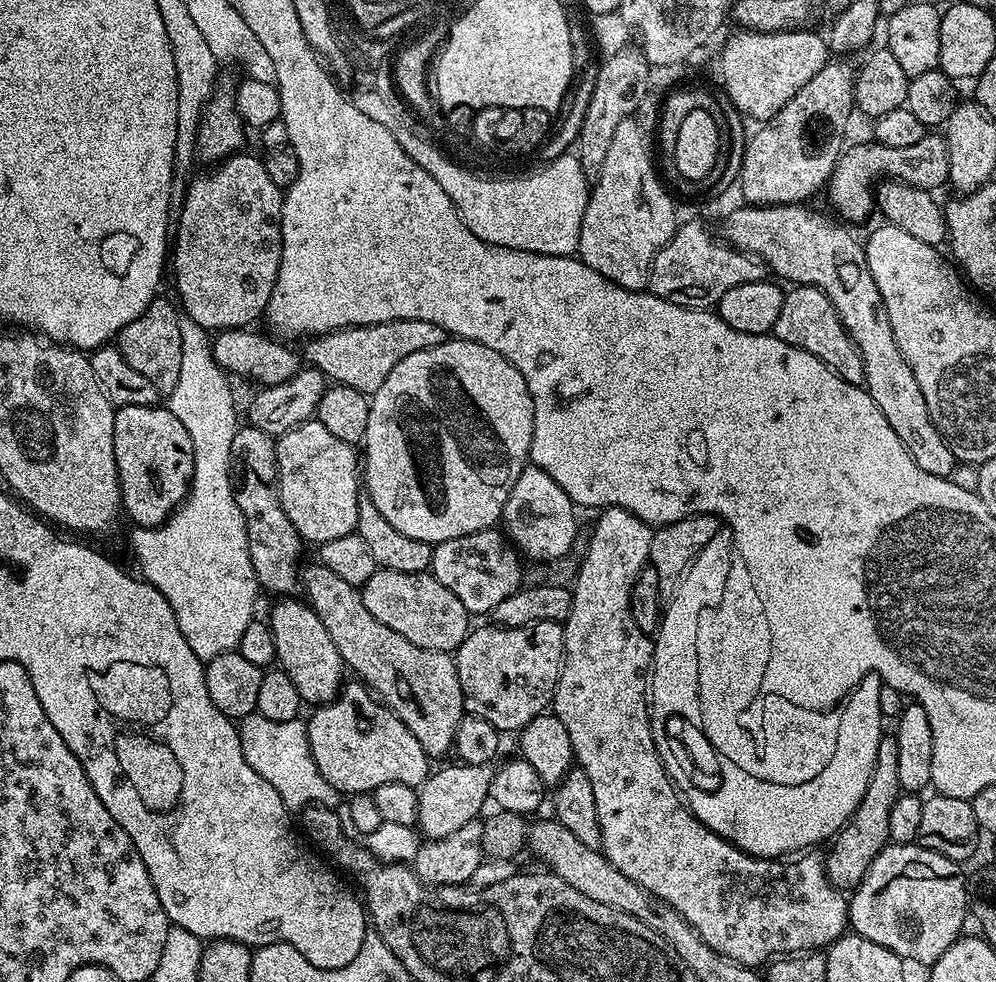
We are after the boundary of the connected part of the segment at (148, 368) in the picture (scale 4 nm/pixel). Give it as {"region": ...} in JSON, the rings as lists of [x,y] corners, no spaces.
{"region":[[[163,298],[152,300],[144,313],[127,324],[114,341],[125,362],[134,366],[134,370],[147,378],[160,394],[174,390],[182,367],[182,334],[178,331],[181,313],[173,301],[172,304]]]}

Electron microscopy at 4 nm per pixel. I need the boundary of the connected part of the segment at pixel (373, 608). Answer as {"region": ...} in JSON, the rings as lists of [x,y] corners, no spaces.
{"region":[[[377,568],[374,574],[360,588],[362,602],[366,602],[366,610],[382,622],[382,626],[390,626],[402,638],[414,642],[414,646],[422,646],[422,650],[455,653],[462,646],[470,631],[470,614],[457,596],[442,586],[431,571],[418,574],[402,574],[402,570],[386,570]]]}

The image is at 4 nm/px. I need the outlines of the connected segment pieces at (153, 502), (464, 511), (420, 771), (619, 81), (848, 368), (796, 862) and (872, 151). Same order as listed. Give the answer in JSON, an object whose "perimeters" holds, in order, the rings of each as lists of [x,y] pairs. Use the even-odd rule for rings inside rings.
{"perimeters":[[[[126,406],[115,409],[114,418],[114,458],[120,479],[120,502],[125,517],[129,516],[133,525],[141,528],[158,528],[188,497],[188,488],[194,474],[194,446],[186,426],[174,418],[166,406]]],[[[449,338],[430,350],[418,350],[418,354],[402,358],[402,362],[398,362],[398,366],[394,366],[394,370],[386,374],[386,382],[382,382],[382,386],[371,393],[370,403],[370,422],[366,422],[366,434],[362,441],[362,480],[366,485],[366,495],[374,502],[374,506],[378,506],[378,510],[382,510],[382,515],[386,522],[390,522],[390,526],[402,530],[402,534],[409,538],[418,538],[435,546],[450,538],[462,538],[462,534],[474,534],[478,530],[491,528],[501,519],[515,482],[530,464],[534,434],[534,402],[526,386],[526,378],[522,378],[522,374],[513,364],[506,362],[502,354],[490,350],[490,346],[482,346],[477,340]]],[[[345,683],[335,700],[319,705],[313,711],[316,713],[307,717],[310,752],[314,754],[314,762],[322,778],[326,778],[326,782],[330,782],[330,786],[340,794],[371,794],[378,786],[386,786],[386,782],[402,782],[419,789],[430,775],[430,757],[422,750],[418,738],[414,738],[407,726],[385,704],[380,703],[367,684],[355,683]]],[[[621,47],[602,64],[604,65],[596,68],[594,92],[574,143],[574,154],[582,166],[582,174],[589,182],[594,182],[602,174],[602,165],[605,164],[606,154],[610,151],[614,130],[618,130],[620,123],[629,119],[635,113],[632,111],[648,96],[650,65],[639,47],[624,49]]],[[[811,284],[789,287],[784,293],[782,311],[778,313],[778,322],[774,322],[771,335],[790,346],[806,350],[806,354],[814,354],[814,358],[826,362],[826,366],[834,369],[846,382],[863,385],[864,363],[860,352],[822,289],[814,288]]],[[[605,508],[599,513],[596,525],[592,528],[592,538],[588,542],[588,550],[584,554],[584,561],[580,564],[580,573],[576,576],[576,584],[571,585],[572,609],[567,620],[564,621],[564,667],[560,670],[560,681],[556,684],[556,694],[552,698],[551,711],[570,730],[570,746],[575,763],[586,770],[586,778],[590,778],[590,786],[594,790],[594,806],[598,806],[598,823],[600,824],[600,843],[604,856],[626,878],[638,882],[650,894],[662,898],[671,908],[678,910],[698,930],[700,937],[711,948],[718,950],[726,958],[734,958],[749,966],[764,966],[777,954],[803,954],[813,950],[827,949],[839,936],[845,935],[849,927],[848,900],[841,889],[834,887],[828,881],[824,869],[824,861],[816,854],[800,854],[795,858],[765,858],[752,856],[734,846],[729,840],[724,840],[714,830],[710,830],[692,812],[682,799],[677,787],[673,784],[660,760],[660,752],[656,749],[656,738],[652,727],[650,711],[650,673],[652,671],[652,650],[654,640],[651,635],[638,630],[638,622],[634,622],[634,614],[630,614],[630,594],[632,584],[640,577],[640,572],[649,563],[650,542],[652,541],[653,525],[642,522],[630,510],[625,508]]],[[[926,134],[922,142],[914,142],[914,146],[886,146],[875,142],[856,144],[841,151],[840,161],[826,185],[826,192],[832,195],[832,204],[840,211],[841,221],[849,225],[860,224],[874,212],[874,185],[877,182],[891,178],[903,180],[915,188],[937,190],[948,184],[949,170],[948,147],[940,134]]]]}

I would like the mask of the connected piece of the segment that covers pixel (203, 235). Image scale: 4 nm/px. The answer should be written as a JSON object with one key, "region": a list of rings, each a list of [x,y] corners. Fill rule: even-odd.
{"region":[[[258,155],[225,156],[209,172],[193,175],[187,185],[184,204],[178,209],[180,221],[174,224],[174,243],[170,248],[170,280],[176,283],[183,315],[194,318],[209,330],[248,328],[268,311],[268,303],[282,262],[282,210],[284,192],[266,174]]]}

